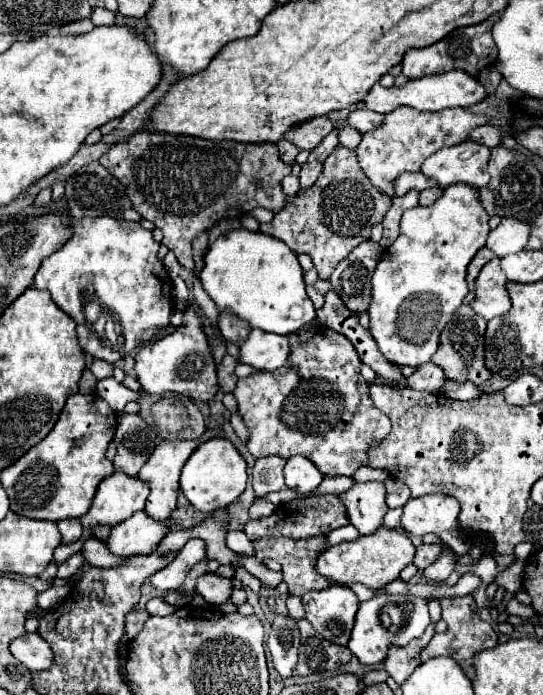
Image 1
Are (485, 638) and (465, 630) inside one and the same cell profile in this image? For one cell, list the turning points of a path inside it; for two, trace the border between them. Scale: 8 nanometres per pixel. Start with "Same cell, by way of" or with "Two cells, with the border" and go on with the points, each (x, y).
Same cell, by way of (475, 629)

